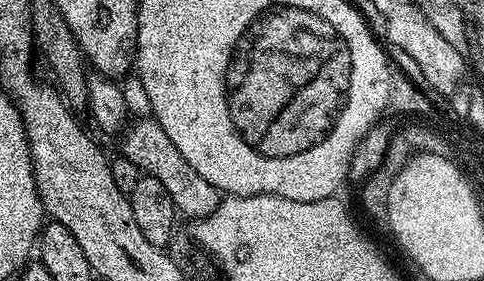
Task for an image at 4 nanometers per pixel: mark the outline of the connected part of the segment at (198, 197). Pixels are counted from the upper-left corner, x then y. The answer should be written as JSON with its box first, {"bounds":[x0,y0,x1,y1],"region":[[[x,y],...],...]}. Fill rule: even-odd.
{"bounds":[120,119,221,220],"region":[[[138,119],[130,123],[121,140],[123,140],[120,150],[122,157],[131,160],[144,175],[159,180],[163,188],[167,190],[167,194],[171,196],[173,206],[182,217],[187,216],[189,220],[208,218],[218,206],[221,199],[220,191],[208,184],[207,180],[203,179],[203,176],[187,163],[187,160],[180,155],[179,148],[175,147],[156,119]]]}

